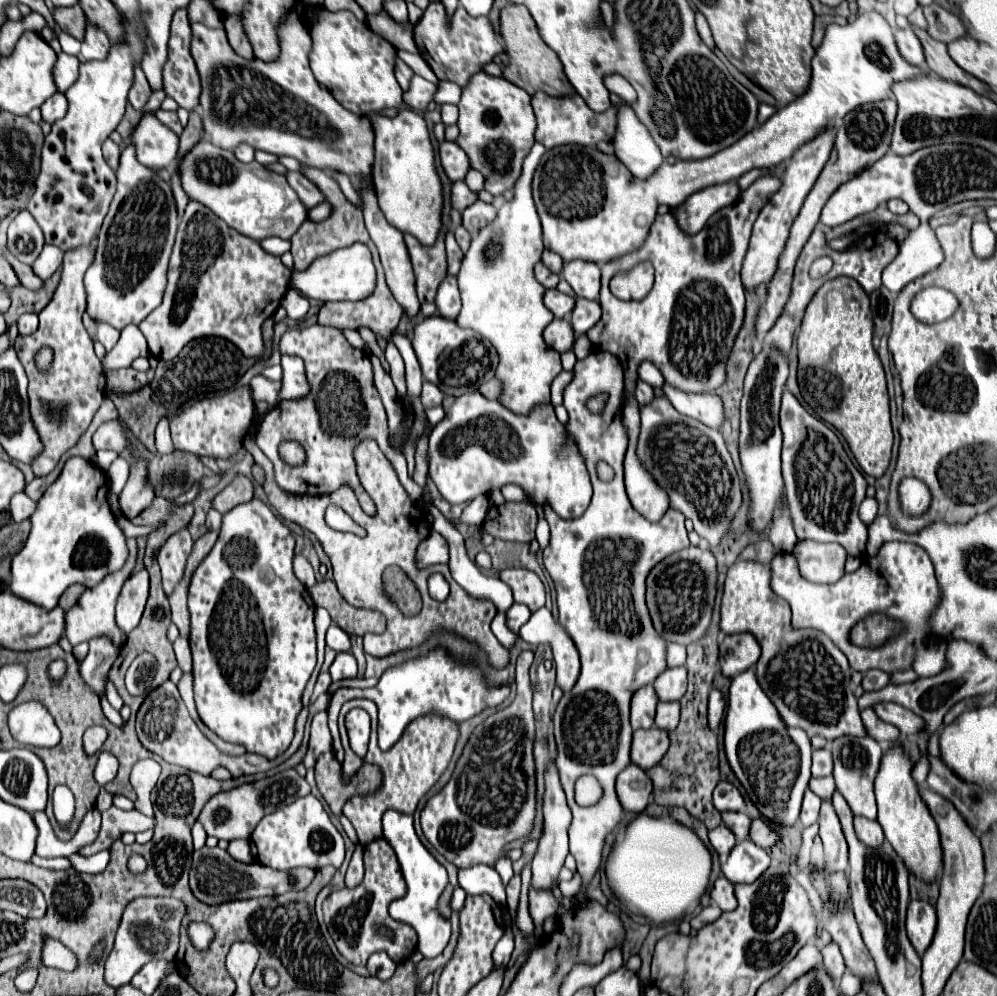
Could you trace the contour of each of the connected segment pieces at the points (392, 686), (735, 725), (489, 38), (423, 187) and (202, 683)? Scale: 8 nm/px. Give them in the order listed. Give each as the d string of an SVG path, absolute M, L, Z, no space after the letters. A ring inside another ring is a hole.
M432 650L422 658L404 662L386 670L380 682L368 690L348 690L348 698L370 698L378 706L378 744L382 750L392 748L402 736L404 728L426 712L448 716L454 722L464 722L480 714L486 706L500 706L510 694L508 686L488 688L476 668L464 666L448 656L444 650Z
M754 668L732 678L732 686L730 686L730 694L728 694L726 726L724 726L724 746L726 746L724 750L726 750L728 762L734 770L734 774L746 788L750 800L756 804L760 814L778 826L796 824L798 814L800 814L802 796L804 796L804 792L808 788L808 780L810 780L810 754L812 754L810 738L802 728L790 730L784 724L784 720L780 720L776 706L768 700L768 696L764 696L764 690L760 688L760 684L756 684Z
M430 2L430 6L424 10L424 16L414 26L414 40L438 80L454 82L460 88L464 88L468 80L484 68L484 64L492 62L494 56L504 52L500 34L494 32L486 16L472 18L462 6L458 6L452 16L444 16L444 4L440 2Z
M400 110L394 118L376 114L368 114L368 118L372 118L376 134L372 180L386 220L400 232L416 236L424 246L436 244L442 230L444 194L426 120L414 110Z
M252 498L250 502L238 504L236 508L232 508L230 512L224 514L218 542L214 544L212 552L204 558L204 562L196 568L190 588L188 588L188 610L190 610L190 622L192 622L190 648L192 648L192 658L194 658L194 700L196 700L198 714L202 718L202 722L212 732L216 732L222 740L240 744L248 752L254 752L254 754L260 754L266 758L276 758L290 746L290 742L294 738L294 724L296 724L296 718L303 707L302 692L316 666L316 632L314 632L314 608L316 606L314 606L306 586L296 578L292 562L294 562L294 536L288 532L288 528L274 516L274 512L262 500Z

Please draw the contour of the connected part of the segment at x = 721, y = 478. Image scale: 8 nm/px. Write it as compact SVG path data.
M656 396L648 406L640 408L640 416L640 460L652 472L656 482L668 492L670 508L676 508L686 518L690 518L698 536L702 536L712 548L716 548L728 532L734 514L742 506L744 484L724 444L724 438L718 430L676 412L676 408L668 404L668 398Z

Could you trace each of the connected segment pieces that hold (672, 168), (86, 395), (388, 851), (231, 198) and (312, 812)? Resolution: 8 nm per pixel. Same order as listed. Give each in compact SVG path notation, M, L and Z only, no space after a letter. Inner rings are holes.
M878 12L860 14L856 22L850 22L846 26L830 24L826 28L826 36L822 46L816 50L816 56L812 60L812 80L800 98L796 98L792 104L778 108L778 112L764 122L762 126L748 132L744 138L740 138L736 144L716 152L710 158L704 160L678 160L676 164L664 162L656 174L652 174L648 180L634 180L634 176L626 170L624 164L614 154L604 154L596 146L582 146L582 144L566 144L560 148L550 148L544 152L532 182L534 192L534 204L542 222L544 232L544 248L560 254L564 262L568 260L588 260L596 264L612 262L616 258L622 258L630 252L636 252L644 244L644 236L648 236L648 228L652 228L652 220L658 216L658 206L666 204L670 208L676 208L682 204L692 192L698 192L712 184L722 184L730 180L738 180L742 174L750 172L752 168L772 168L784 160L790 160L792 154L804 146L804 142L814 140L826 130L832 130L836 122L840 122L850 110L854 110L860 104L876 102L892 96L892 84L900 80L908 80L914 76L926 74L924 68L910 66L902 56L898 54L898 48L894 44L892 30L888 22Z
M96 244L88 248L76 248L64 254L62 280L54 292L50 304L38 314L40 326L30 336L16 338L18 358L28 374L28 398L30 398L30 416L32 424L44 444L44 452L36 460L32 460L32 472L36 476L46 476L54 470L60 456L70 450L80 436L88 430L94 414L98 412L104 396L106 396L106 372L100 358L94 354L94 342L88 336L82 314L86 310L86 292L84 292L84 274L92 264ZM40 348L52 348L54 358L46 370L36 368L36 352Z
M378 838L378 840L364 846L364 864L366 864L366 876L364 876L360 886L334 890L324 900L324 922L328 926L328 932L330 932L336 948L338 948L338 952L348 962L364 966L372 952L384 950L392 960L396 960L396 964L402 964L404 960L410 960L410 956L414 954L416 944L418 944L418 936L416 936L414 928L410 928L408 924L392 920L392 916L388 914L388 904L394 898L404 896L404 892L406 892L400 864L396 860L392 846L384 838ZM376 922L388 926L396 934L396 940L388 940L388 938L378 936L374 932Z
M208 140L198 142L192 152L186 154L180 162L180 174L182 186L192 200L202 202L230 228L252 240L264 240L268 236L288 240L308 218L308 208L300 204L300 198L292 192L286 176L276 174L258 162L244 164L236 160L234 152L218 148Z
M312 794L298 798L290 806L284 806L264 816L250 838L254 844L252 848L254 860L276 870L290 870L298 866L306 866L312 870L324 866L340 868L340 864L344 862L344 838L330 822L330 816L322 808L320 800L314 798Z

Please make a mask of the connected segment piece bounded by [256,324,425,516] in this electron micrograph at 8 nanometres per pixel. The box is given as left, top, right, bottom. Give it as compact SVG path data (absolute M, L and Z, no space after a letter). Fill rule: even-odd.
M320 324L304 330L288 330L280 338L280 352L294 354L304 360L310 392L302 400L280 402L264 416L256 432L256 444L274 464L278 486L288 494L316 496L330 494L348 482L354 488L360 506L370 516L376 514L376 504L372 504L372 498L364 492L354 462L356 444L360 444L360 440L372 438L391 463L399 459L399 469L394 470L402 486L412 502L417 504L419 500L419 508L424 507L422 488L409 476L404 455L394 451L389 444L387 414L374 386L374 370L370 358L362 350L352 348L340 330ZM282 440L298 440L306 448L306 464L292 470L282 470L282 460L278 456L278 444Z

